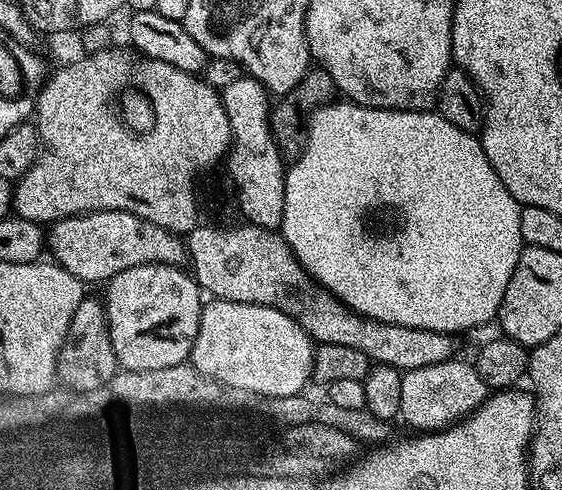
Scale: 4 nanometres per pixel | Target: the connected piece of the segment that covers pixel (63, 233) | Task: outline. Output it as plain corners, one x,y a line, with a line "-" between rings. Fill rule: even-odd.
91,211
89,215
75,215
66,217
62,221
51,224
46,231
46,247
51,258
65,267
74,277
78,277
81,283
107,284
118,273
126,269
134,269
134,265
146,265
147,263
165,263
180,267
186,259
186,245
181,236
174,231
167,231
142,217
134,217
134,213
122,213
121,211

